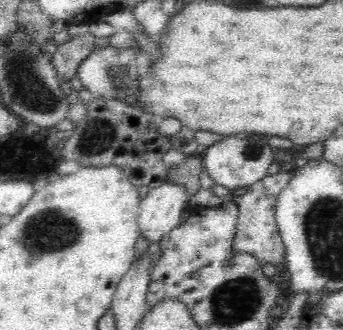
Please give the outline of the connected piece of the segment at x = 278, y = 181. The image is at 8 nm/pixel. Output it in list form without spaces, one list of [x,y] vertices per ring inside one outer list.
[[[279,171],[274,175],[267,175],[261,182],[249,187],[245,195],[227,195],[218,197],[212,189],[199,189],[198,193],[189,199],[190,206],[217,208],[224,204],[237,206],[238,224],[236,225],[234,249],[253,255],[259,263],[273,263],[276,267],[283,263],[285,247],[277,228],[276,206],[282,190],[288,185],[291,175]]]

